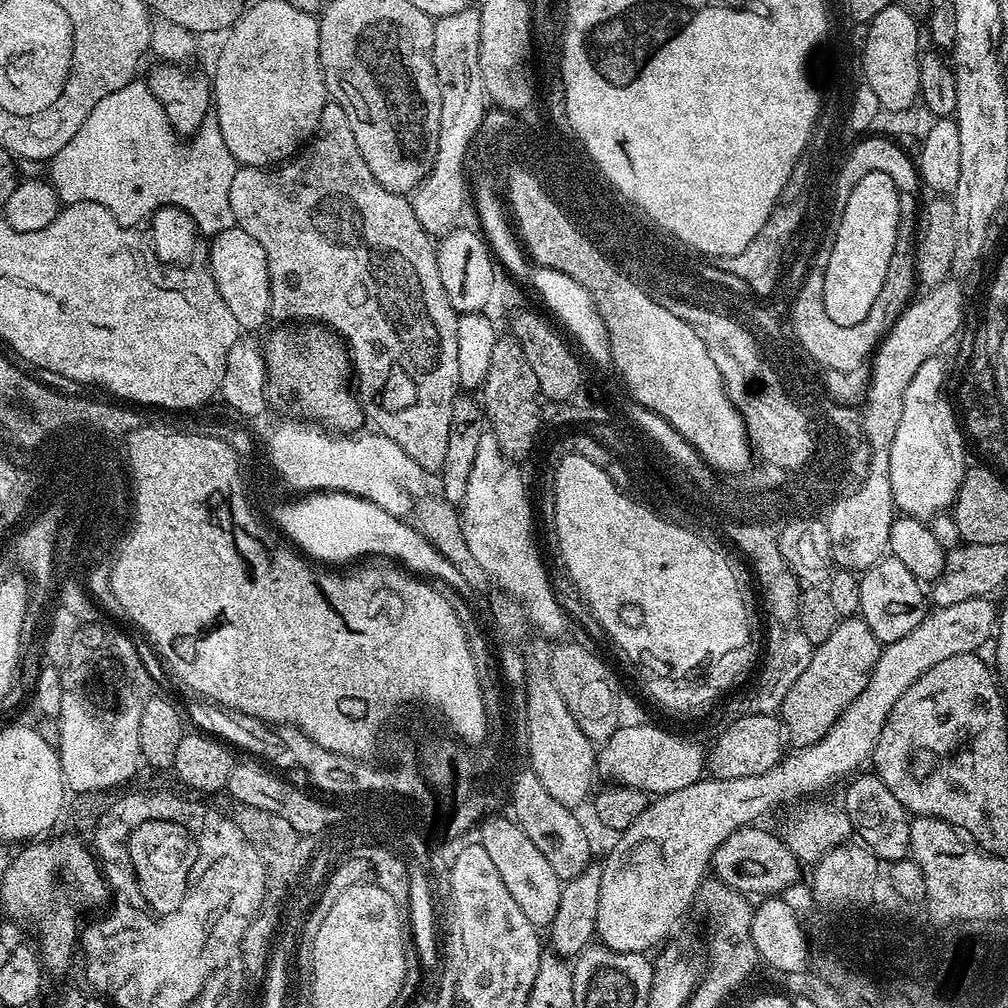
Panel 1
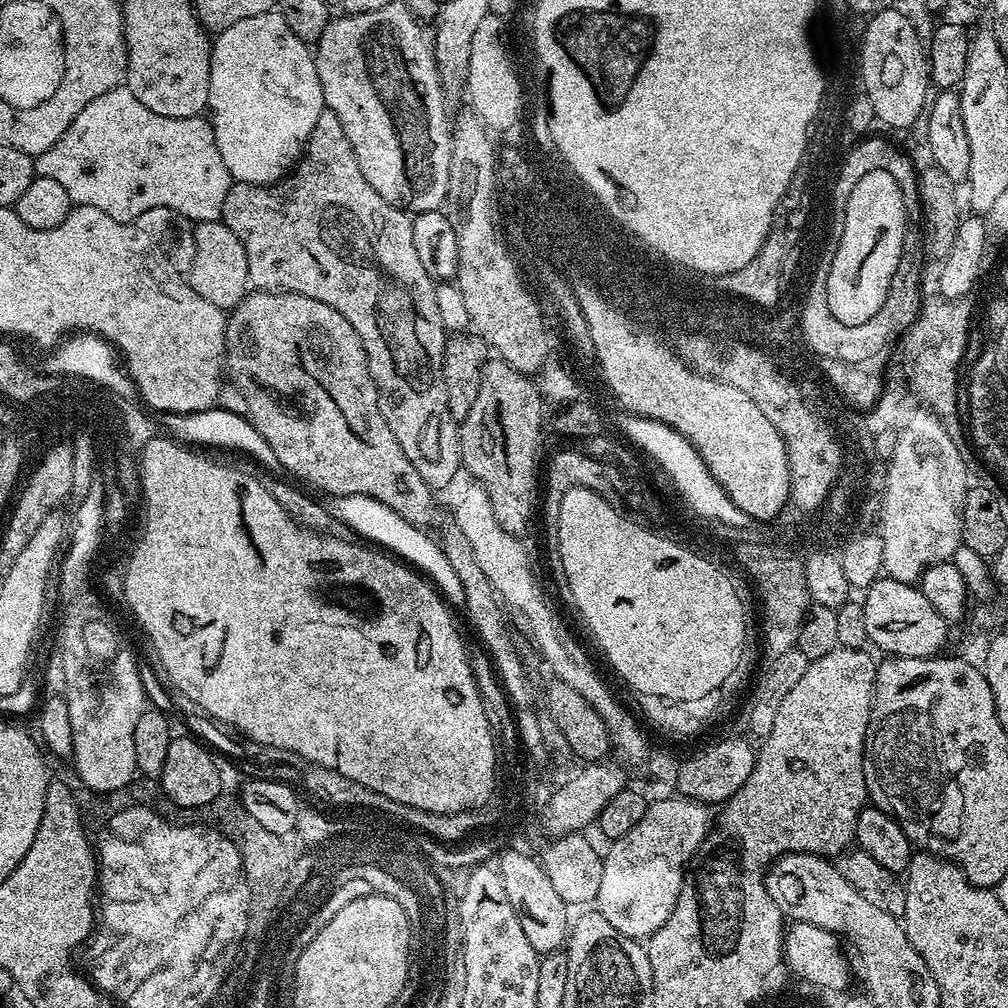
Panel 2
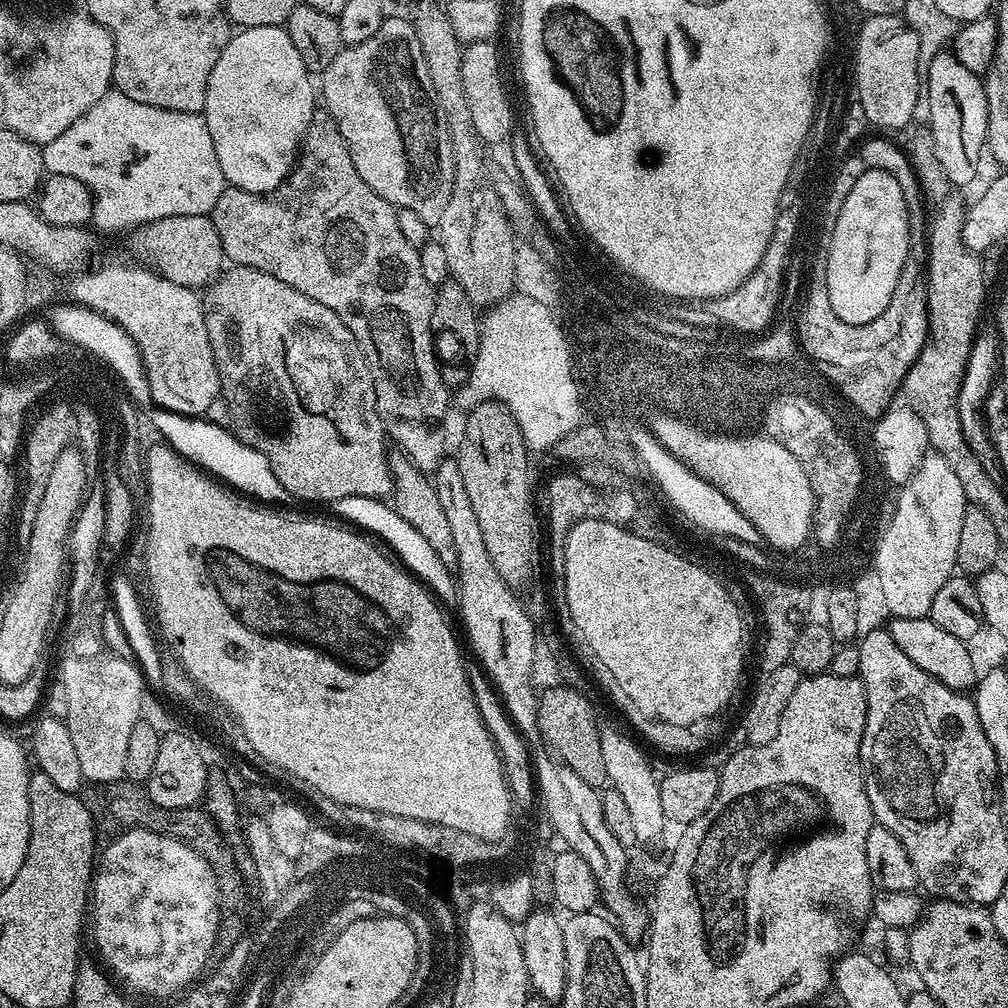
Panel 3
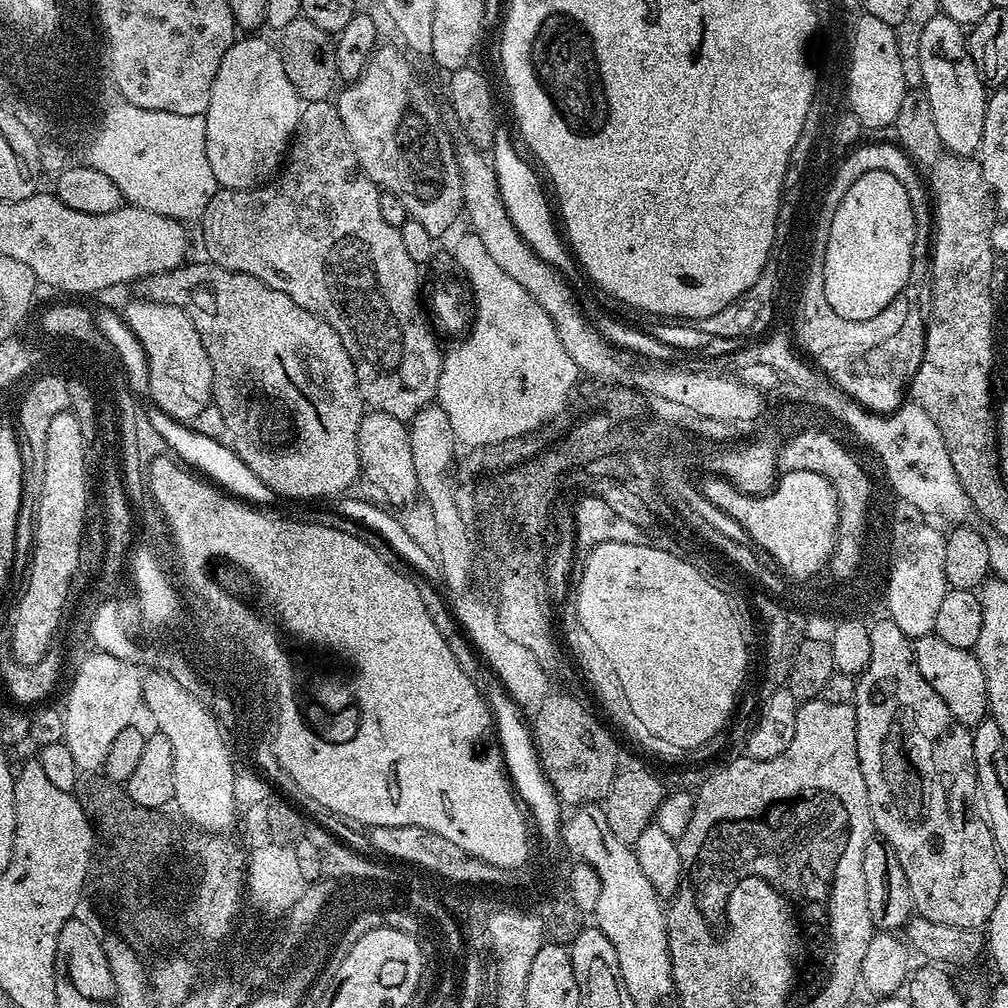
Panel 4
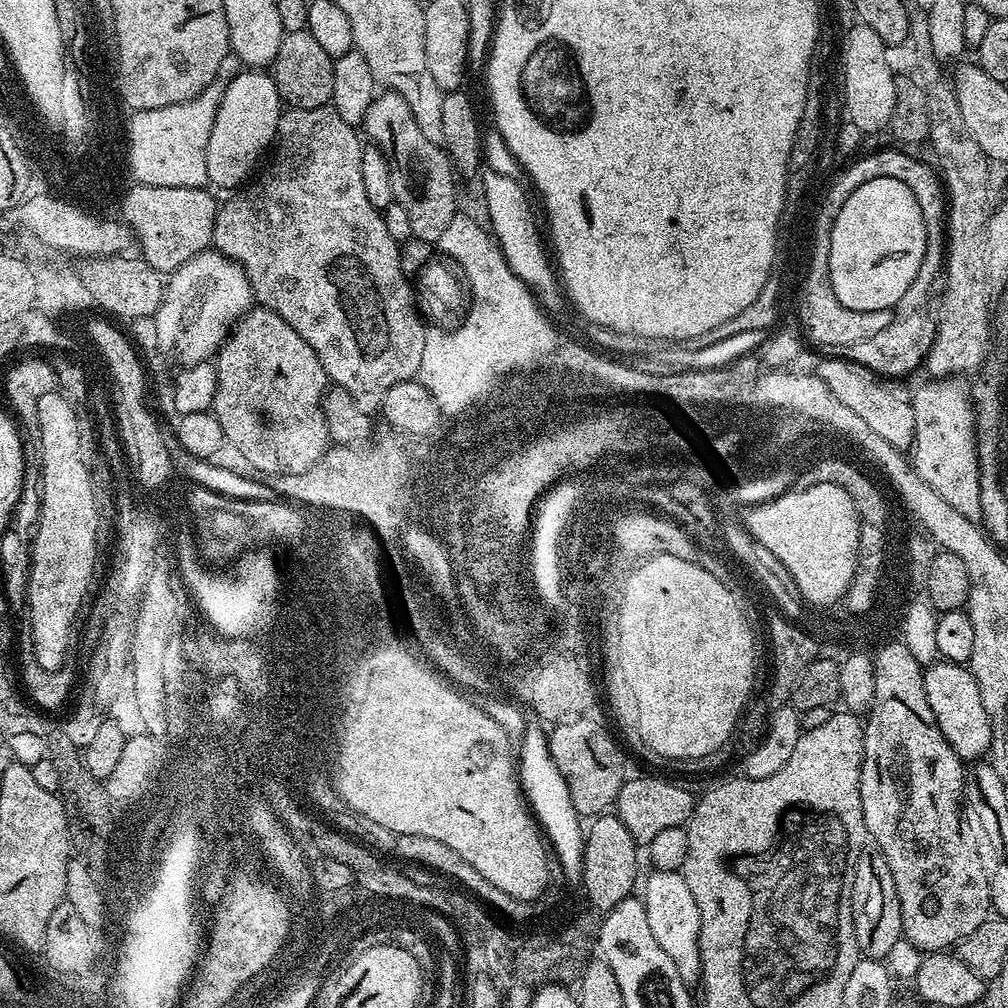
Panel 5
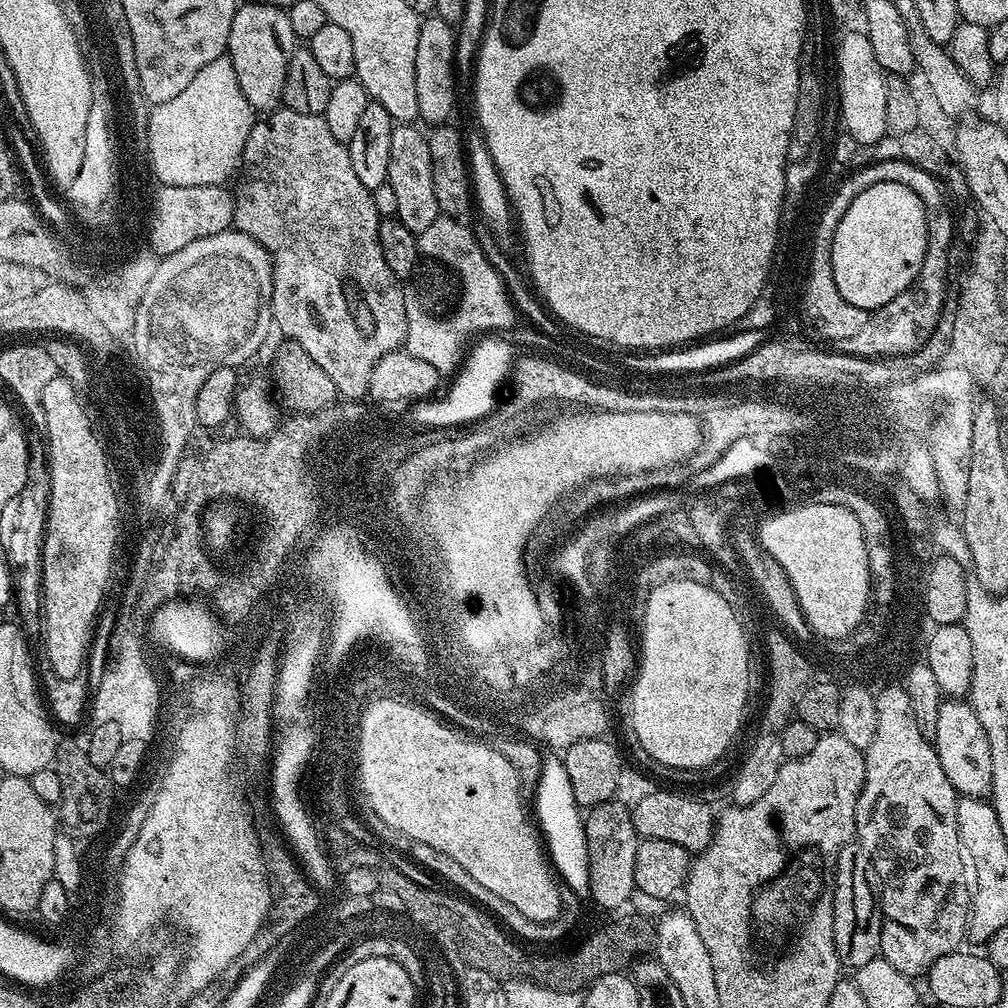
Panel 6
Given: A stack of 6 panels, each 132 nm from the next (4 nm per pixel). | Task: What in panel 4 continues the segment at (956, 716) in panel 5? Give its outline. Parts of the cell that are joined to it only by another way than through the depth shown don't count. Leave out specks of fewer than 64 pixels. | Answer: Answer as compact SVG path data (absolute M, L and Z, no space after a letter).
M935 634L915 637L912 653L916 659L918 670L922 670L922 678L934 686L934 694L946 702L946 710L954 714L958 722L973 729L989 715L988 691L986 690L986 674L978 662L975 651L958 646L950 646L950 642L942 642Z

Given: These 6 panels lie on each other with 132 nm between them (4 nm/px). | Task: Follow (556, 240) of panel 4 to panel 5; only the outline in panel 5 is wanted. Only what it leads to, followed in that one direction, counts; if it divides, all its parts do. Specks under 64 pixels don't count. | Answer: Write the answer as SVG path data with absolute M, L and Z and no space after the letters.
M486 168L479 173L480 188L484 191L484 208L488 211L487 223L496 243L500 245L510 270L514 270L514 274L522 278L522 282L532 291L532 297L540 303L540 308L548 315L548 319L557 329L571 334L581 321L573 309L567 292L564 291L560 273L549 249L546 244L544 249L544 244L540 241L540 232L536 229L536 220L532 217L532 208L528 205L528 196L524 193L523 186L492 168Z

